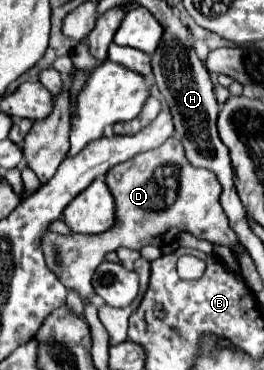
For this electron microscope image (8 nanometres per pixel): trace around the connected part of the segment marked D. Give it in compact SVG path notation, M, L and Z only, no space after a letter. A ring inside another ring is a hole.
M171 136L157 150L137 154L129 162L113 166L105 176L107 186L115 198L115 224L99 234L55 234L45 232L41 238L41 250L47 260L47 268L59 278L67 290L75 290L83 302L93 300L91 276L103 262L107 252L119 246L141 250L147 244L165 246L173 242L181 232L189 232L195 238L211 244L233 246L239 244L237 236L227 224L227 214L219 204L221 184L211 170L195 168L187 162L181 142Z

